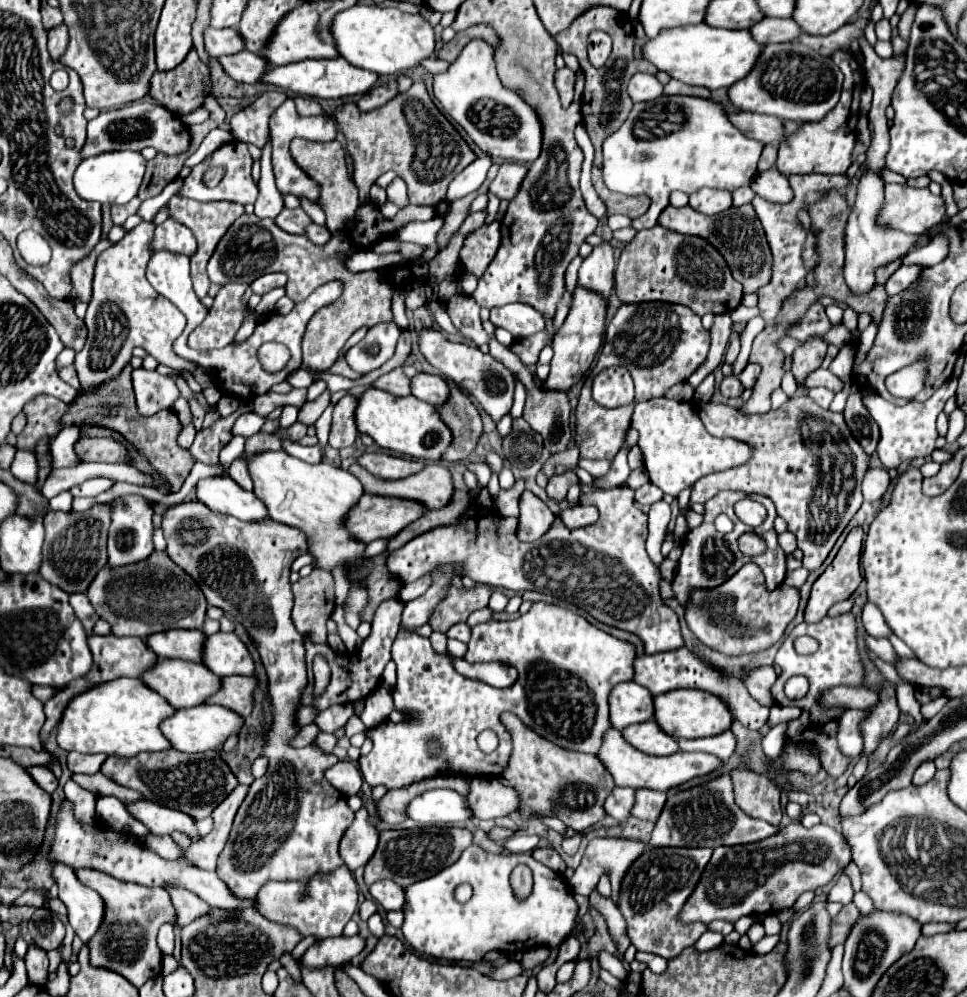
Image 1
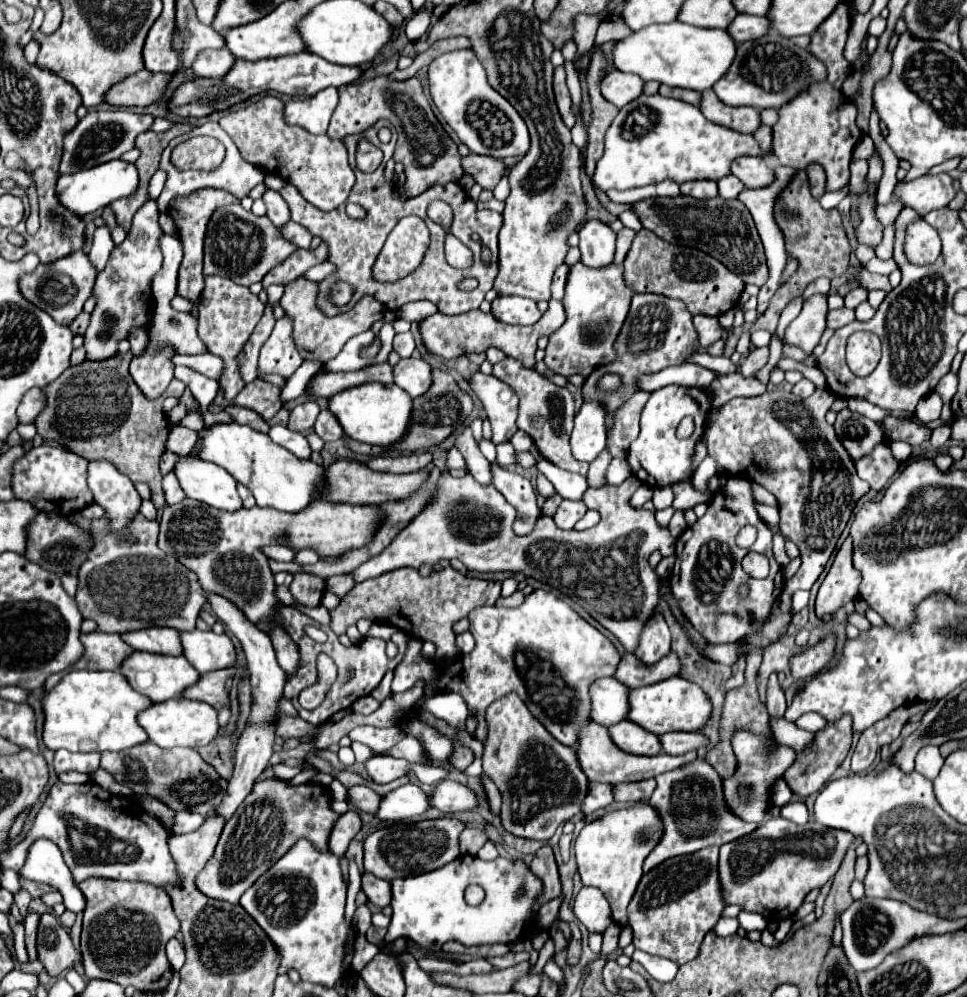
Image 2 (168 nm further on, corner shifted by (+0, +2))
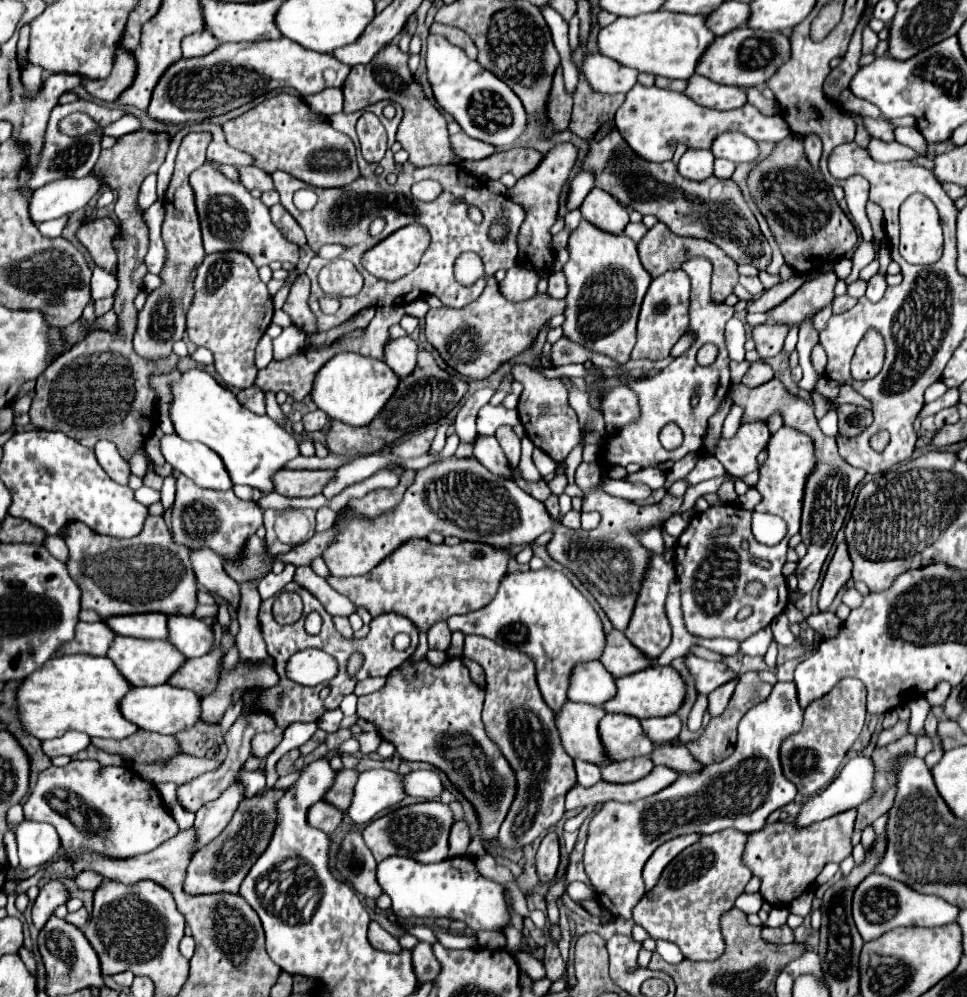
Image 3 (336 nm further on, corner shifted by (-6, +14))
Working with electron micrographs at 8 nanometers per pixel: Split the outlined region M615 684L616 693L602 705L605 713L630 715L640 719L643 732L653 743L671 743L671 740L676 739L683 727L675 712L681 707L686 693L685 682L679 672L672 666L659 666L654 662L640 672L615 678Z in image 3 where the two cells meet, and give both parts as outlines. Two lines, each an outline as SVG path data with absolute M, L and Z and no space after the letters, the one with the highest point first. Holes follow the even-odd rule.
M656 662L640 672L615 678L615 684L616 693L602 705L605 713L630 715L637 719L669 716L677 712L685 699L686 687L680 673L672 666L659 666Z
M675 714L663 717L640 719L643 732L653 743L671 743L676 739L682 727L680 717Z

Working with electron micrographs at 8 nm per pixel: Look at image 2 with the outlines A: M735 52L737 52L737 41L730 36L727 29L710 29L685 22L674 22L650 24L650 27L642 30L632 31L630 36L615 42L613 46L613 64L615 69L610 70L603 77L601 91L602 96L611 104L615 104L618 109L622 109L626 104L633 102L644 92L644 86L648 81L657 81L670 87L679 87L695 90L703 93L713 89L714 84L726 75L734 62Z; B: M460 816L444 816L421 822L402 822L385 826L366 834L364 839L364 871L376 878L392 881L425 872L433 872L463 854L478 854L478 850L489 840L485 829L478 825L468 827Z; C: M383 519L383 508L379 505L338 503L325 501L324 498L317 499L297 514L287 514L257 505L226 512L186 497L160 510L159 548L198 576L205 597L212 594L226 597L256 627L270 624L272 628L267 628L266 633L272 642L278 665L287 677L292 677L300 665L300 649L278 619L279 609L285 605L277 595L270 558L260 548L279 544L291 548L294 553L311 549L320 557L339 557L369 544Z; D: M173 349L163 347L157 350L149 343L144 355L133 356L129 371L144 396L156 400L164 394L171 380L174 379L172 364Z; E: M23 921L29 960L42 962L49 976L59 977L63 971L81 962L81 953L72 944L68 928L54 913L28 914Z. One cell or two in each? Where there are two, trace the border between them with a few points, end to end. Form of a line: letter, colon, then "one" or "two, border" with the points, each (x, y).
A: two, border (615, 69), (636, 73), (646, 81)
B: two, border (466, 826), (459, 835), (461, 854)
C: one
D: one
E: two, border (39, 915), (36, 929), (36, 952), (38, 958)

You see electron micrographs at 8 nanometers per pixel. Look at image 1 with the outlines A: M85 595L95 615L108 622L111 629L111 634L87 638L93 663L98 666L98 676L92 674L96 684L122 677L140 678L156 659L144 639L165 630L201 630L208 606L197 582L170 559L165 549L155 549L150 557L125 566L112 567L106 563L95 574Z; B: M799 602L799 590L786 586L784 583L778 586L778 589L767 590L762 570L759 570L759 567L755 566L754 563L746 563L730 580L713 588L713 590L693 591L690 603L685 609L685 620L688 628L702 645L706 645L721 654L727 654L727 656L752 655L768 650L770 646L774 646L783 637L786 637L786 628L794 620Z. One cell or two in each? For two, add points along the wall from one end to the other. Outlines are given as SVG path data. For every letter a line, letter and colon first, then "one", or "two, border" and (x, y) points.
A: two, border (111, 633), (118, 636), (137, 636), (143, 639)
B: one

